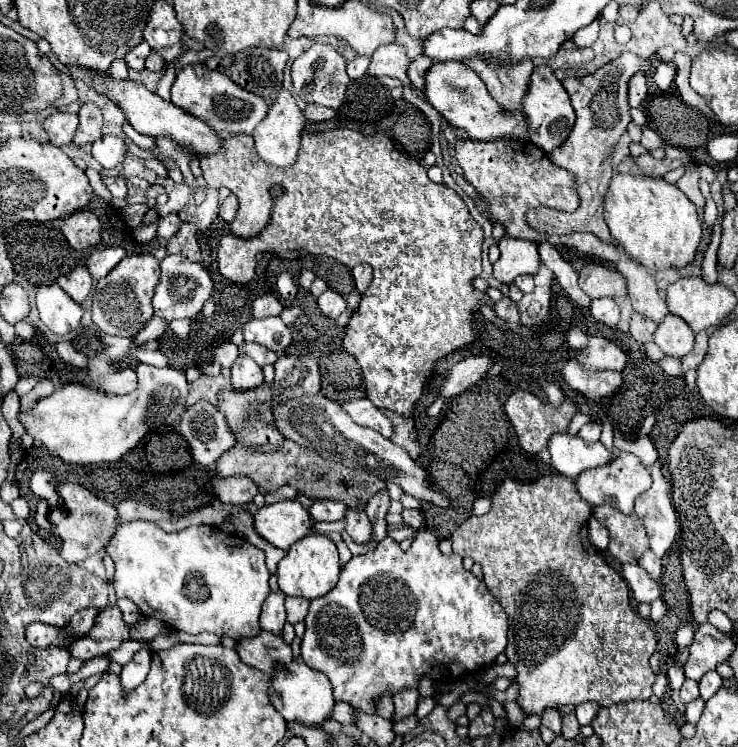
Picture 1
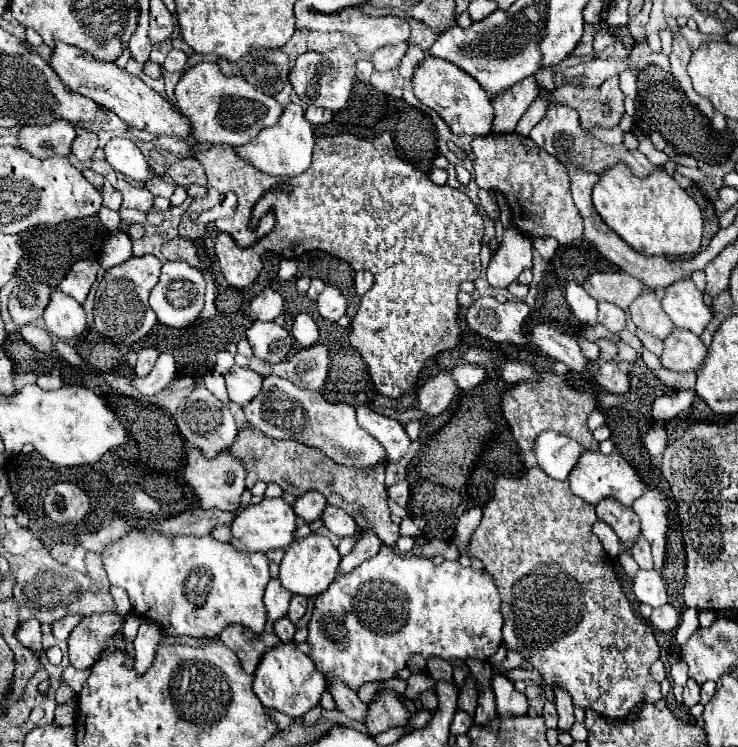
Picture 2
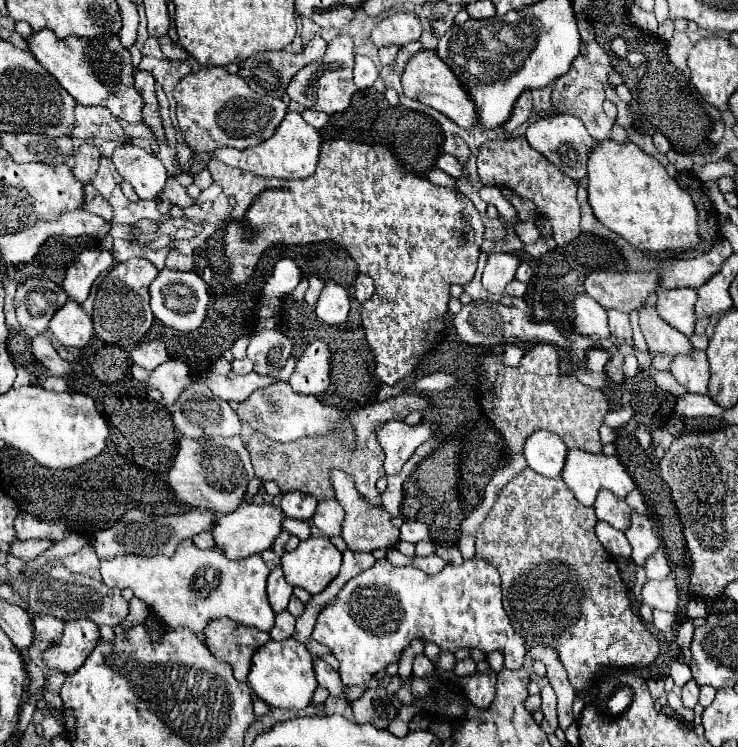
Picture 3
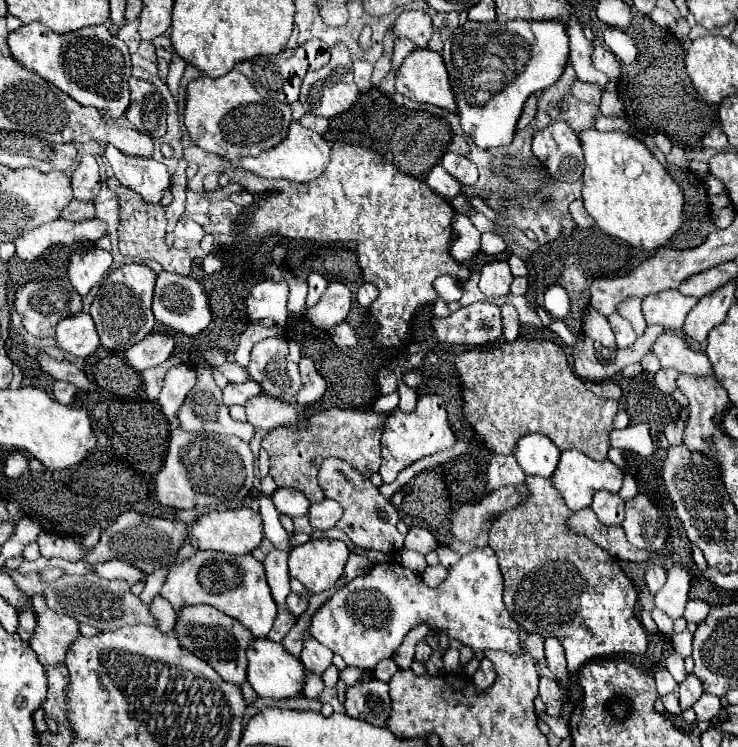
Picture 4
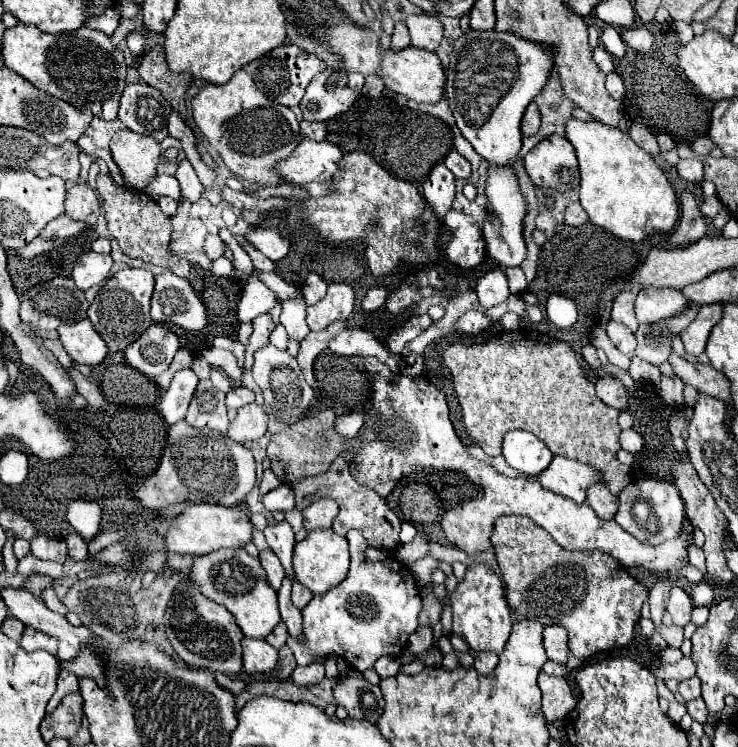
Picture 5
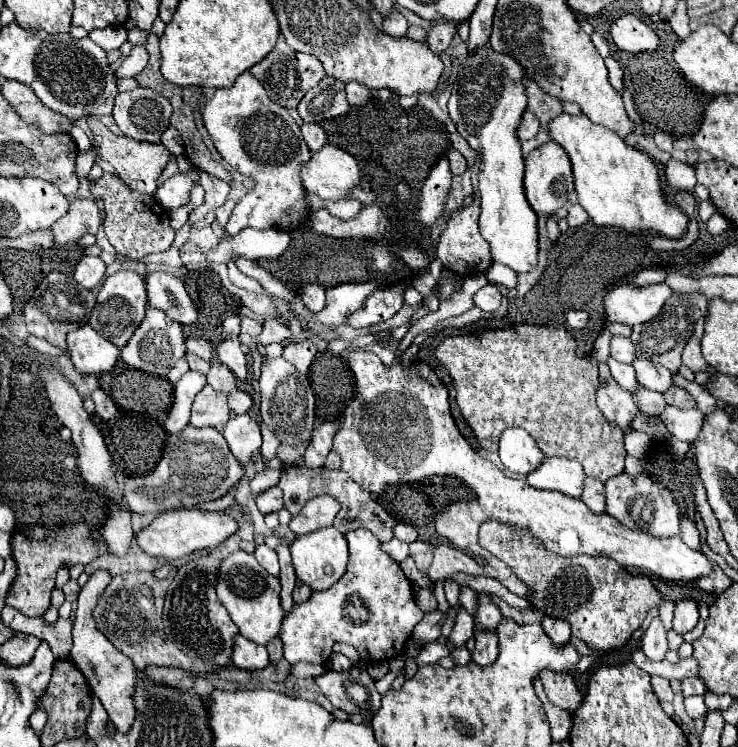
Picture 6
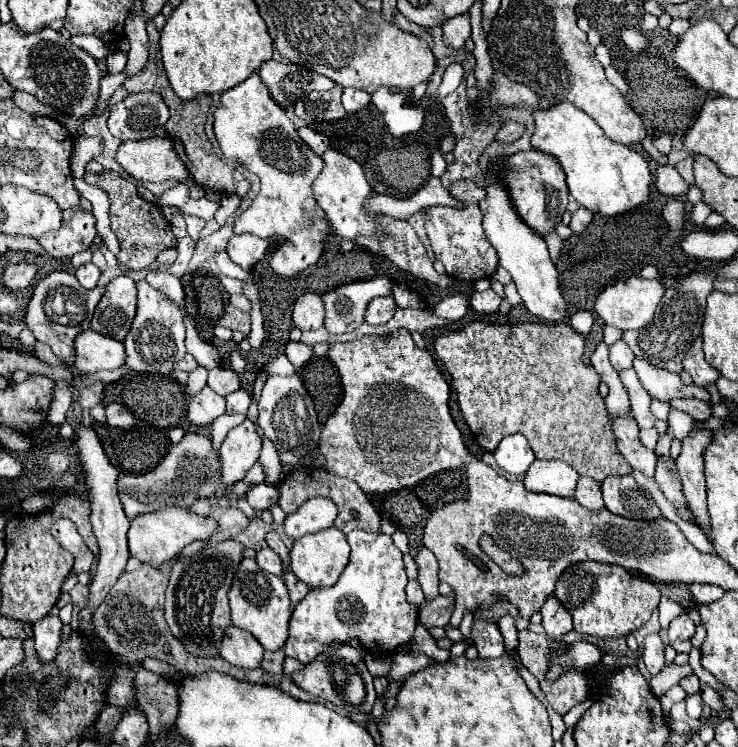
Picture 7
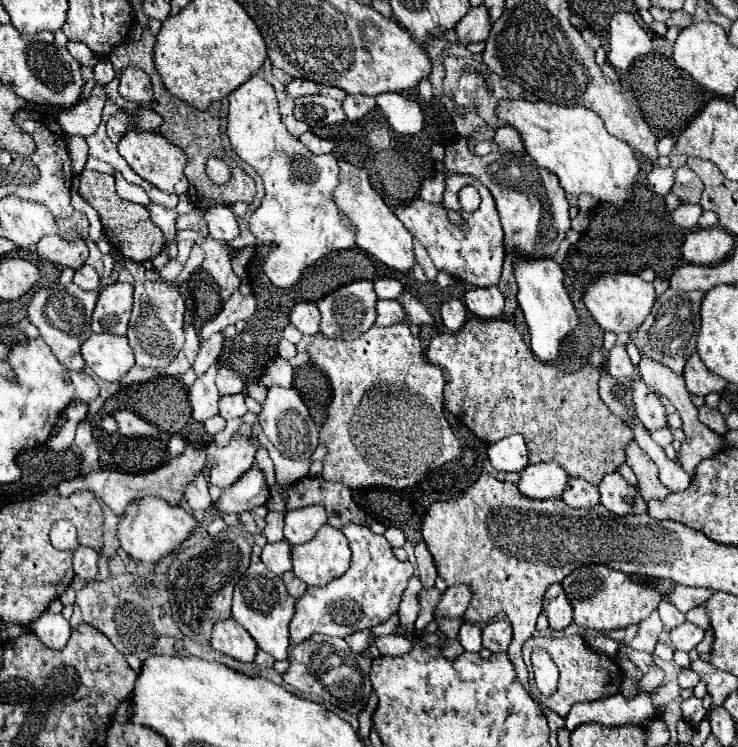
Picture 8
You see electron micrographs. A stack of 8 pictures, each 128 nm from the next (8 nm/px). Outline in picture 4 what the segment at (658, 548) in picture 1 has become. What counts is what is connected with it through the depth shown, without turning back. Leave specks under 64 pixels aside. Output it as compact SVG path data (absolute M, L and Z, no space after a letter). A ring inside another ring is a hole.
M624 474L624 484L622 484L622 490L618 492L618 496L622 498L622 500L630 500L630 498L634 498L636 496L636 482L628 476L628 474ZM650 564L646 572L646 586L650 594L656 596L656 592L664 586L664 582L666 582L666 568L662 564Z

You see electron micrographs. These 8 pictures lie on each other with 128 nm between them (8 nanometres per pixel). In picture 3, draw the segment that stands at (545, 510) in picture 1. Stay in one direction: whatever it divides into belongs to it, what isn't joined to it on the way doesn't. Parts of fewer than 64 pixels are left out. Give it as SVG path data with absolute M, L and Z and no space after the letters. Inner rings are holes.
M526 468L500 492L494 508L476 532L476 554L494 564L502 576L504 608L514 630L528 646L552 646L576 690L586 690L600 674L614 668L648 666L658 656L658 642L630 608L630 598L618 574L618 566L610 558L612 554L604 550L594 534L596 522L594 508L578 504L562 478L544 478ZM619 686L606 702L610 716L620 716L630 704L632 704L632 688L626 686Z

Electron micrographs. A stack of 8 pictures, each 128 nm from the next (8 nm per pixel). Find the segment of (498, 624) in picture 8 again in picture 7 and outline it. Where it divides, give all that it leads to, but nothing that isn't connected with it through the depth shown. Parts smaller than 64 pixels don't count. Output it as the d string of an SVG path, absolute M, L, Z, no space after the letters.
M474 620L472 640L480 658L500 658L504 654L504 638L496 624Z

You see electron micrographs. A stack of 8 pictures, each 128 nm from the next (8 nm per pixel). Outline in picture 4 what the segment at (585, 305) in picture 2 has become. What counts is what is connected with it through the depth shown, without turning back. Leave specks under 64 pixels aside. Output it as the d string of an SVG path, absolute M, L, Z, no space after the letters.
M588 308L584 312L584 332L586 336L590 336L594 342L600 342L610 354L616 354L618 346L614 340L614 334L610 330L608 318L598 316L598 312L594 312L594 308Z

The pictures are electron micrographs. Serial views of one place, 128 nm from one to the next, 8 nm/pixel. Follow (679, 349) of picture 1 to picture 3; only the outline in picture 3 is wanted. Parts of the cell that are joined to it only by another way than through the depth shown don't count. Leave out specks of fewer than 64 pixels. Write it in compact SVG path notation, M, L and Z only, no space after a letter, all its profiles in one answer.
M698 350L694 356L678 356L678 360L672 362L670 372L674 378L692 394L702 394L708 396L708 380L710 380L710 370L706 362L706 352Z

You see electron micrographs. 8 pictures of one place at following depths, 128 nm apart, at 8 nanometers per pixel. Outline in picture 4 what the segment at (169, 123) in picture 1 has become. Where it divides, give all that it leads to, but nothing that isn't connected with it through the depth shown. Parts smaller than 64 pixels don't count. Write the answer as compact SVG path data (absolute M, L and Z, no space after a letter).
M32 22L8 34L8 48L22 68L38 74L82 106L94 106L108 118L120 118L128 108L128 78L132 70L130 52L122 40L110 36L104 24L86 26L70 34L56 34L50 28Z

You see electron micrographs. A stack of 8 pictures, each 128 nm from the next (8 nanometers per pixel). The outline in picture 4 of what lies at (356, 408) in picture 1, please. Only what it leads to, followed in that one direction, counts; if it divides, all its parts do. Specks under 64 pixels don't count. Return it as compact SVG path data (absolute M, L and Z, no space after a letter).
M420 394L416 408L412 412L394 410L386 416L384 428L382 428L382 466L380 476L384 484L390 484L396 480L398 472L408 468L410 464L418 462L420 458L450 450L456 444L456 436L448 424L446 406L442 396L438 394Z

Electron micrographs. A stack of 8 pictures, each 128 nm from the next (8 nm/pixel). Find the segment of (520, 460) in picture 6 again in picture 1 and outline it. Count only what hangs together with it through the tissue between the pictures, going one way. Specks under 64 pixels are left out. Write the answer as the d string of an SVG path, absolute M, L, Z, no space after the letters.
M554 434L548 452L550 464L568 478L576 478L580 472L604 466L612 460L612 454L600 442L584 442L572 434Z

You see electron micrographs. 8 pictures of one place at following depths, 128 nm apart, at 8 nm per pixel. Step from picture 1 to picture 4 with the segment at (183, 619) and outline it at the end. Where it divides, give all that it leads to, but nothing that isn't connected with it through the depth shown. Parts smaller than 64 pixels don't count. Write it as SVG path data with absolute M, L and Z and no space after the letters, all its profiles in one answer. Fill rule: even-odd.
M196 552L180 566L170 568L168 580L160 594L172 602L174 610L186 604L210 604L236 618L246 630L252 632L254 638L266 638L278 614L264 576L264 566L252 554L230 556L222 552ZM110 560L110 562L102 562L102 564L94 564L94 574L98 574L100 578L106 578L106 580L116 580L116 578L122 578L130 584L136 584L138 580L144 578L144 574L140 570L136 570L134 566L126 564L126 562L120 562L120 560Z

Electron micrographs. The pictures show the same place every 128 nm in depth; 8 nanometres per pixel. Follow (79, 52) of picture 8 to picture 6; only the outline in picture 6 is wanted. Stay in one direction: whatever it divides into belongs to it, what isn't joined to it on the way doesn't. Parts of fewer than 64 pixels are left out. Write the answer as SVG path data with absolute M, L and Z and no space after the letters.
M104 28L104 30L92 30L88 34L88 38L92 38L106 52L120 48L126 42L126 36L128 36L126 28Z

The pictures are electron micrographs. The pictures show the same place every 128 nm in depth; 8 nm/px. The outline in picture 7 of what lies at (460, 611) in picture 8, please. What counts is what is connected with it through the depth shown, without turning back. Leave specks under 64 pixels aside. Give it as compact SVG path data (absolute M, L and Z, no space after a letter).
M438 596L434 600L426 600L418 606L418 614L420 614L420 624L424 628L432 628L432 626L446 626L450 622L454 610L454 600L452 596Z

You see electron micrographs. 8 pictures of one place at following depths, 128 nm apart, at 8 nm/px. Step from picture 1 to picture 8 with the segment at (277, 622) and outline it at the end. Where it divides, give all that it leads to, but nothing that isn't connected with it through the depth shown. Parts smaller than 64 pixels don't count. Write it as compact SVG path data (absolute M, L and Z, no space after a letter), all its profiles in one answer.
M286 540L282 542L274 542L274 544L266 544L262 550L262 562L266 564L266 568L278 576L282 576L284 572L292 570L292 560L290 560L290 544Z

